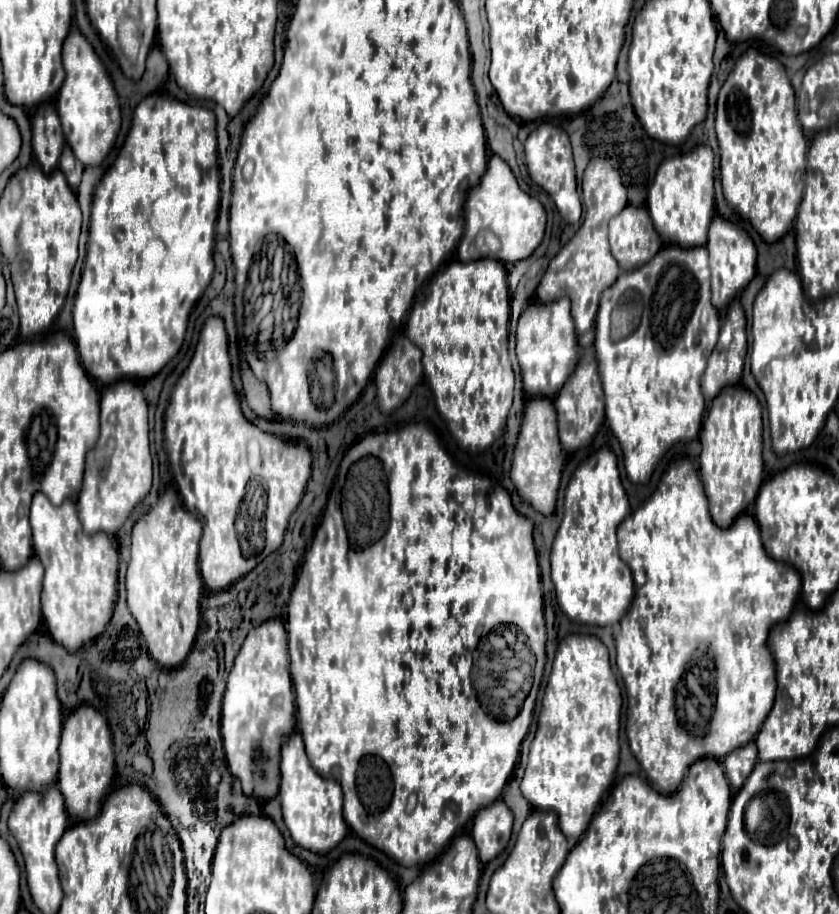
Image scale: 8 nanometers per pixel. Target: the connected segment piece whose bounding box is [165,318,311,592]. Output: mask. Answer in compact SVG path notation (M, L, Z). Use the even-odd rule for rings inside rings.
M221 318L205 322L195 354L173 388L165 412L165 450L183 506L193 510L203 526L199 544L201 578L211 592L221 592L281 546L287 522L301 502L311 476L311 452L307 444L281 440L245 420L231 382L227 332ZM257 474L267 482L269 528L265 532L265 548L253 558L243 558L235 518L245 496L245 486Z

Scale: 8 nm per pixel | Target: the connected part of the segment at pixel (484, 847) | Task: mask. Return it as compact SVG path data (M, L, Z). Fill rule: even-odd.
M497 800L495 804L491 804L491 808L483 808L483 812L475 816L473 840L483 864L491 862L505 850L511 838L511 826L513 814L503 800Z

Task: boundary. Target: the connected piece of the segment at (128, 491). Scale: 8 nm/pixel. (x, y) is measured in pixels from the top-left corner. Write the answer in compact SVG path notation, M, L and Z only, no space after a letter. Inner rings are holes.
M131 380L109 386L101 398L101 436L87 452L83 488L77 498L77 512L87 534L105 532L115 536L129 514L145 500L151 490L153 460L149 450L147 402Z

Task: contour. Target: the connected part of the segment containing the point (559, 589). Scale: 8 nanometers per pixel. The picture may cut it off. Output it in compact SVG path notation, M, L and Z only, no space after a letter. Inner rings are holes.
M603 448L589 456L573 474L565 494L565 516L551 550L551 580L565 616L579 624L613 626L627 614L635 598L631 570L619 558L617 526L631 512L619 478L615 454Z

